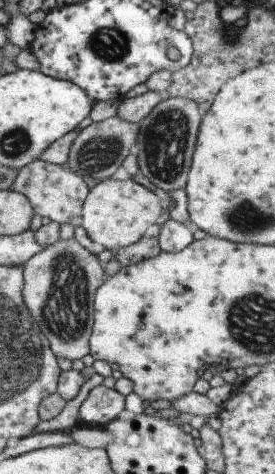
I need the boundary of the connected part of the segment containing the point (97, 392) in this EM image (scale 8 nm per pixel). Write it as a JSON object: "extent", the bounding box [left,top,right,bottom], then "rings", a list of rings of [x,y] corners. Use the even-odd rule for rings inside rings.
{"extent":[79,386,127,424],"rings":[[[97,386],[81,404],[79,420],[87,424],[111,424],[127,416],[127,396],[115,388]]]}

